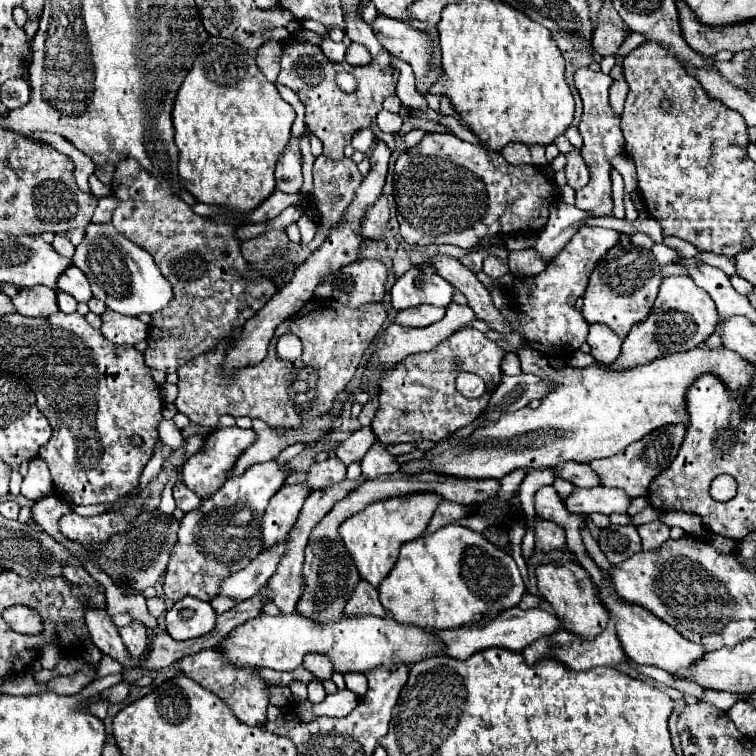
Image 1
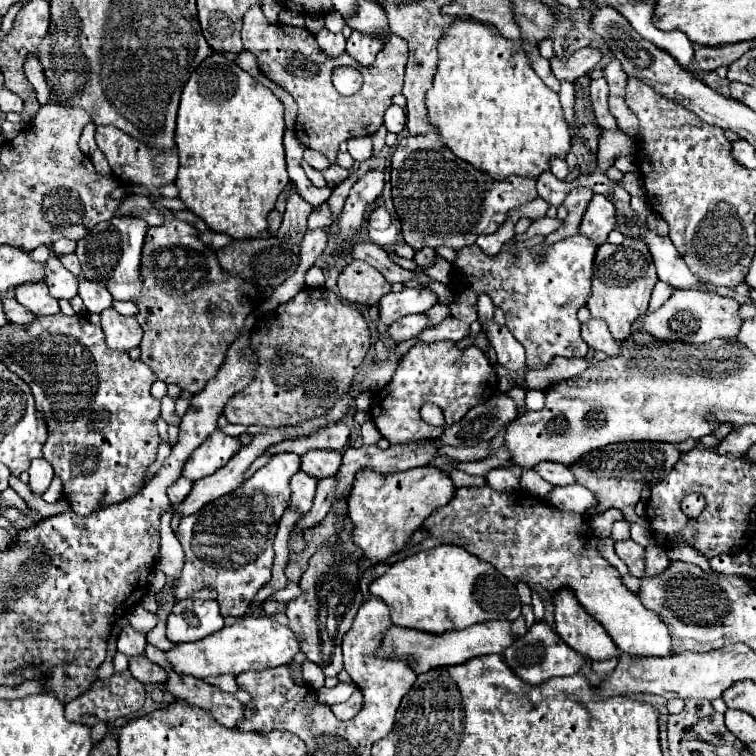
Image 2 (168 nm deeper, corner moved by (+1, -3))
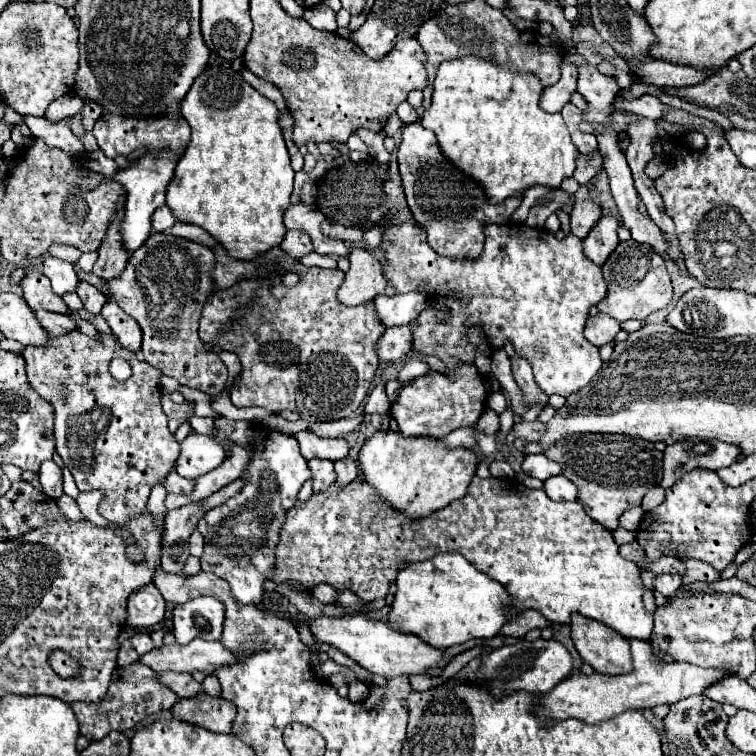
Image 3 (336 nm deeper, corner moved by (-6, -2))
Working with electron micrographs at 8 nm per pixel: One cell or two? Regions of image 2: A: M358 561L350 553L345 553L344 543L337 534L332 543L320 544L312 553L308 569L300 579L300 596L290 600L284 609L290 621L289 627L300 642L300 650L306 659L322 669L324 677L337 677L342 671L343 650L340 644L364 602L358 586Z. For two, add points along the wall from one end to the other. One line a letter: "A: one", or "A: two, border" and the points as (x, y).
A: one

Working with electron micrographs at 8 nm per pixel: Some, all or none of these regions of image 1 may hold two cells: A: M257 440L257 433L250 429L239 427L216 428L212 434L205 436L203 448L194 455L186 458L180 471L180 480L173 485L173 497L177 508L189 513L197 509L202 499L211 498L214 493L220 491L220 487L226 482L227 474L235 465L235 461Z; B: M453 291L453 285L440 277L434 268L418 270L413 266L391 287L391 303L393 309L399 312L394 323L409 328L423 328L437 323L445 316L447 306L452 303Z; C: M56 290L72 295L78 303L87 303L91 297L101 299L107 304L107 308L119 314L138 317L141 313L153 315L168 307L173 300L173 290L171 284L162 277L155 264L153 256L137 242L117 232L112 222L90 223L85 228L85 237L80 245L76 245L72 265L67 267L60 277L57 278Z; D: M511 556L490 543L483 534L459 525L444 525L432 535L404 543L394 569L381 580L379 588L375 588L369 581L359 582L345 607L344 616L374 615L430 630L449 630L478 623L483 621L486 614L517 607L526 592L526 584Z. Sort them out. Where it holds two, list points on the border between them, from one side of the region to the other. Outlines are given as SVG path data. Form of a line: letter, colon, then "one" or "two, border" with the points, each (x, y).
A: two, border (180, 479), (191, 489), (201, 500)
B: two, border (445, 308), (424, 303), (415, 307), (404, 308), (399, 312)
C: two, border (72, 264), (86, 276), (93, 296)
D: two, border (377, 588), (378, 600), (390, 612), (392, 617)

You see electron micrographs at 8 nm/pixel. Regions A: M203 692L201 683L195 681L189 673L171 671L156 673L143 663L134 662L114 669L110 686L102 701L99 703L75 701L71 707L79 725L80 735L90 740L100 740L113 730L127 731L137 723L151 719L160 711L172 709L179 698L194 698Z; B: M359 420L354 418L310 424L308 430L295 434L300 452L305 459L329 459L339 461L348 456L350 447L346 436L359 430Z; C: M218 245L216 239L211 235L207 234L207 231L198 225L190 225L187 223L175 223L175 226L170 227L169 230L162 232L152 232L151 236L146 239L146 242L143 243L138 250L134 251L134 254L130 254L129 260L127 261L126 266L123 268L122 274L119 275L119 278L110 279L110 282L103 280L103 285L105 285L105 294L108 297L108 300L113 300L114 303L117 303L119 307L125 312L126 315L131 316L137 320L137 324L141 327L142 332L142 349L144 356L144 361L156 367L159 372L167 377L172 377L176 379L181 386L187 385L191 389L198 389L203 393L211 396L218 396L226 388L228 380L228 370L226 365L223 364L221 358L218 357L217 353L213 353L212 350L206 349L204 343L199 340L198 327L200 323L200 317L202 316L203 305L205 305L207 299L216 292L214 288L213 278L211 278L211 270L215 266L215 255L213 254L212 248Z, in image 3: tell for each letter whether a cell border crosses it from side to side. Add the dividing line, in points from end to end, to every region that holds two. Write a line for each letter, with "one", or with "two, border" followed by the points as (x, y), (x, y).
A: two, border (156, 673), (158, 680), (179, 697)
B: two, border (307, 430), (323, 437), (345, 438)
C: two, border (161, 233), (186, 238), (211, 248)

